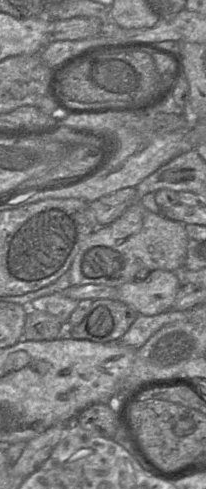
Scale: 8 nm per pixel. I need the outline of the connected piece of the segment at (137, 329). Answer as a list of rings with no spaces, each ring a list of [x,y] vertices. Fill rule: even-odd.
[[[173,309],[153,316],[138,315],[119,341],[124,345],[139,349],[162,327],[186,318],[187,312]]]

